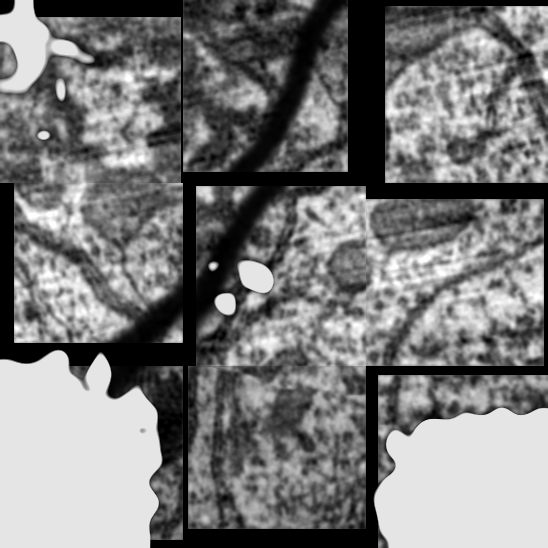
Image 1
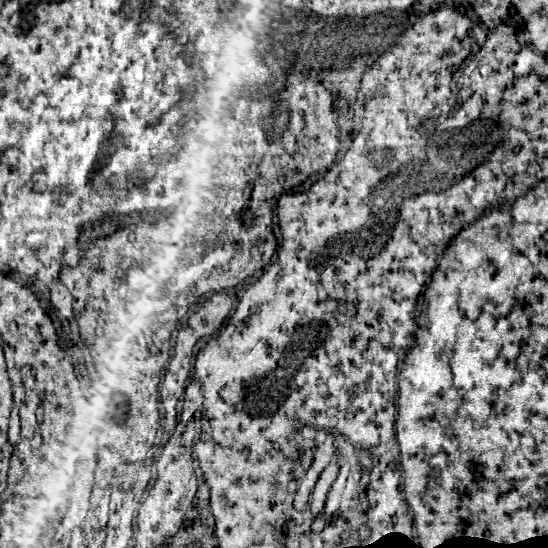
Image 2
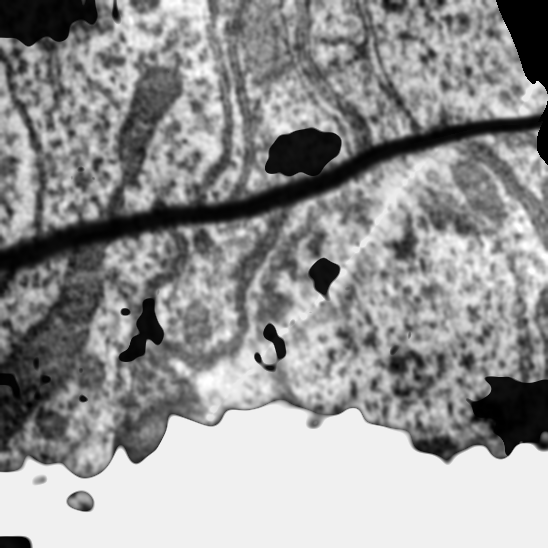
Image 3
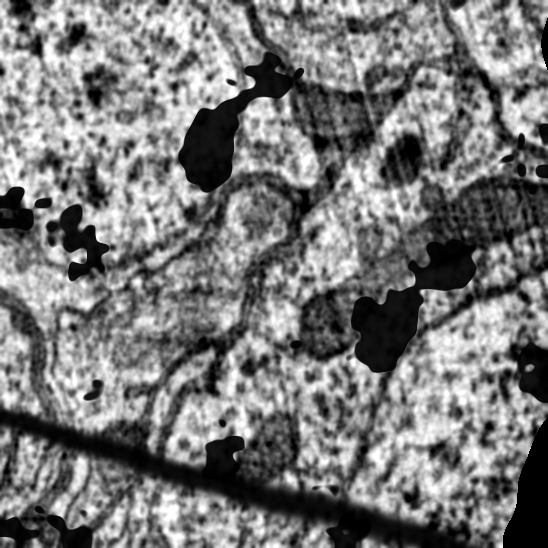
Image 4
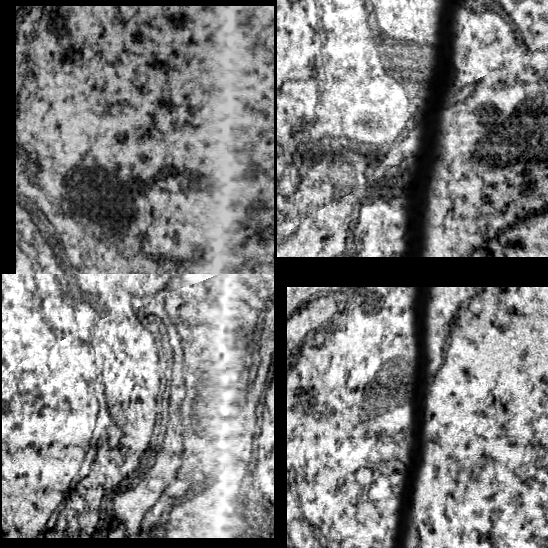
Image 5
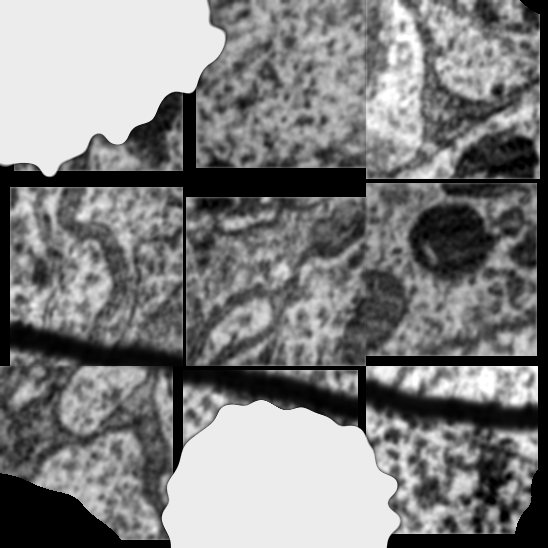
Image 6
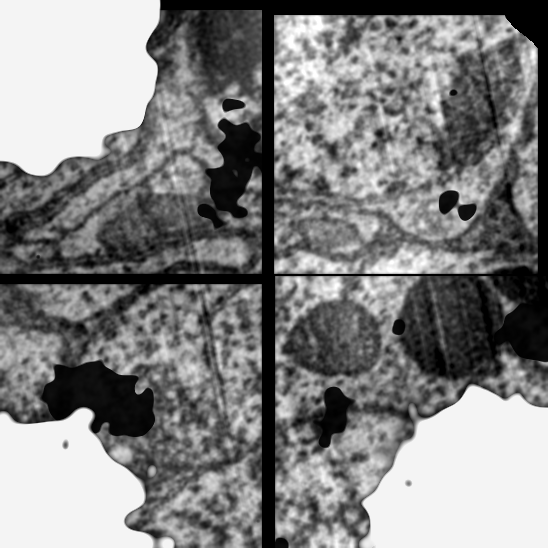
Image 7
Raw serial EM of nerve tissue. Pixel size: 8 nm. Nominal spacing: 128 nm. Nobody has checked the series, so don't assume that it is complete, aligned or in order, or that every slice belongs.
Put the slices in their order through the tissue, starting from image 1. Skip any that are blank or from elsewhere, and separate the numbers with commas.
1, 2, 3, 4, 5, 6, 7

